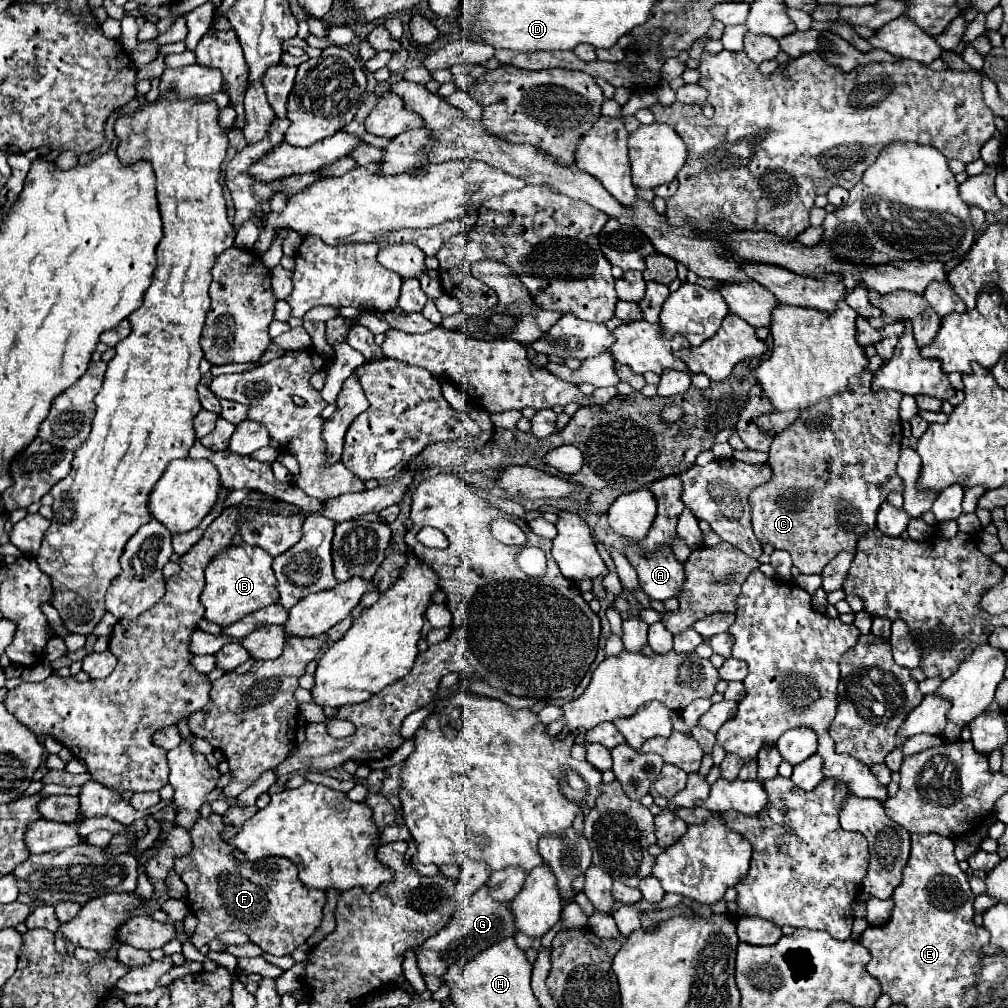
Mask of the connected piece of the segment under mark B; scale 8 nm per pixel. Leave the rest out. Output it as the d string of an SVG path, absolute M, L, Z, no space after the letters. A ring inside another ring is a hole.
M246 543L232 545L224 553L216 555L206 567L206 587L200 595L200 603L204 605L204 617L210 623L216 623L220 627L232 625L248 613L276 603L276 599L278 591L276 577L272 573L272 557L260 547L252 547Z

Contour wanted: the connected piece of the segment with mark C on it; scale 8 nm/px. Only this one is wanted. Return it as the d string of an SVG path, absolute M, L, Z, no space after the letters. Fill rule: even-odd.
M864 373L862 377L852 377L848 389L832 399L822 399L818 405L812 405L810 409L802 411L800 417L782 433L778 433L772 441L770 447L770 457L768 457L768 465L774 473L774 477L760 487L754 487L750 493L750 511L752 511L752 527L754 533L758 535L758 539L762 543L772 545L774 549L784 549L792 555L792 563L804 573L804 575L814 575L814 573L822 573L822 569L840 553L840 551L856 551L856 541L858 537L866 535L870 529L876 527L876 513L880 509L880 505L886 501L888 493L896 491L896 493L904 493L904 483L900 479L900 475L896 473L896 463L898 463L898 455L900 455L900 439L902 439L902 425L900 425L900 417L898 417L898 405L902 395L898 391L880 391L874 393L870 389L870 381L872 381L872 373Z

